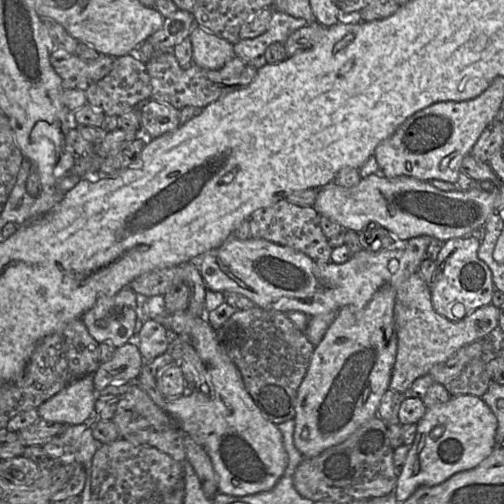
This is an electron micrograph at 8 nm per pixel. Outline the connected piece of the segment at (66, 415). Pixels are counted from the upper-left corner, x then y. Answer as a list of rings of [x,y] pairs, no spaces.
[[[88,374],[66,386],[38,407],[41,419],[65,425],[80,425],[98,418],[95,401],[94,374]]]

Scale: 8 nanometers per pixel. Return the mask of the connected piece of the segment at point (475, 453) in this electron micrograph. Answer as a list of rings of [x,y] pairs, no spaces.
[[[457,395],[445,403],[426,408],[416,425],[416,437],[393,490],[399,503],[405,502],[422,486],[436,486],[456,473],[475,468],[496,447],[497,419],[483,400],[474,395]]]

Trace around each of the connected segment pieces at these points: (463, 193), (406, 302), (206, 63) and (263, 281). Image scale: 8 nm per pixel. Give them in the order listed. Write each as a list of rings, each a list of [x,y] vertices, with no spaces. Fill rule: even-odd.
[[[377,173],[362,178],[353,187],[345,188],[334,183],[334,180],[318,189],[313,208],[320,216],[326,216],[335,220],[344,230],[352,230],[357,233],[364,230],[369,224],[377,224],[402,241],[413,237],[427,235],[445,242],[452,238],[461,238],[479,226],[484,226],[488,217],[497,204],[500,189],[486,191],[480,187],[472,187],[468,190],[442,191],[428,181],[409,176],[388,178]]]
[[[419,272],[410,275],[395,289],[397,352],[388,388],[392,391],[404,394],[414,380],[428,374],[434,365],[448,360],[463,346],[483,340],[498,330],[500,309],[492,304],[480,307],[458,321],[439,314],[432,303],[430,285]]]
[[[195,25],[189,34],[192,44],[192,63],[205,69],[219,70],[236,54],[227,40]]]
[[[231,235],[221,246],[207,251],[196,261],[208,289],[221,293],[225,291],[235,292],[247,297],[255,306],[265,310],[282,313],[299,311],[312,317],[331,311],[339,311],[347,305],[363,308],[378,289],[389,284],[391,280],[391,273],[388,270],[389,262],[393,259],[400,261],[403,257],[403,248],[382,249],[380,251],[362,249],[352,255],[345,263],[335,264],[332,261],[322,263],[300,251],[265,239],[250,237],[246,240],[239,240]]]

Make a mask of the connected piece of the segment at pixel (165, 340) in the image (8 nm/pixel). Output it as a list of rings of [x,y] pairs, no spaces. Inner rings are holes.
[[[137,319],[137,346],[145,363],[167,352],[170,340],[171,333],[165,323],[147,319],[138,325]]]

